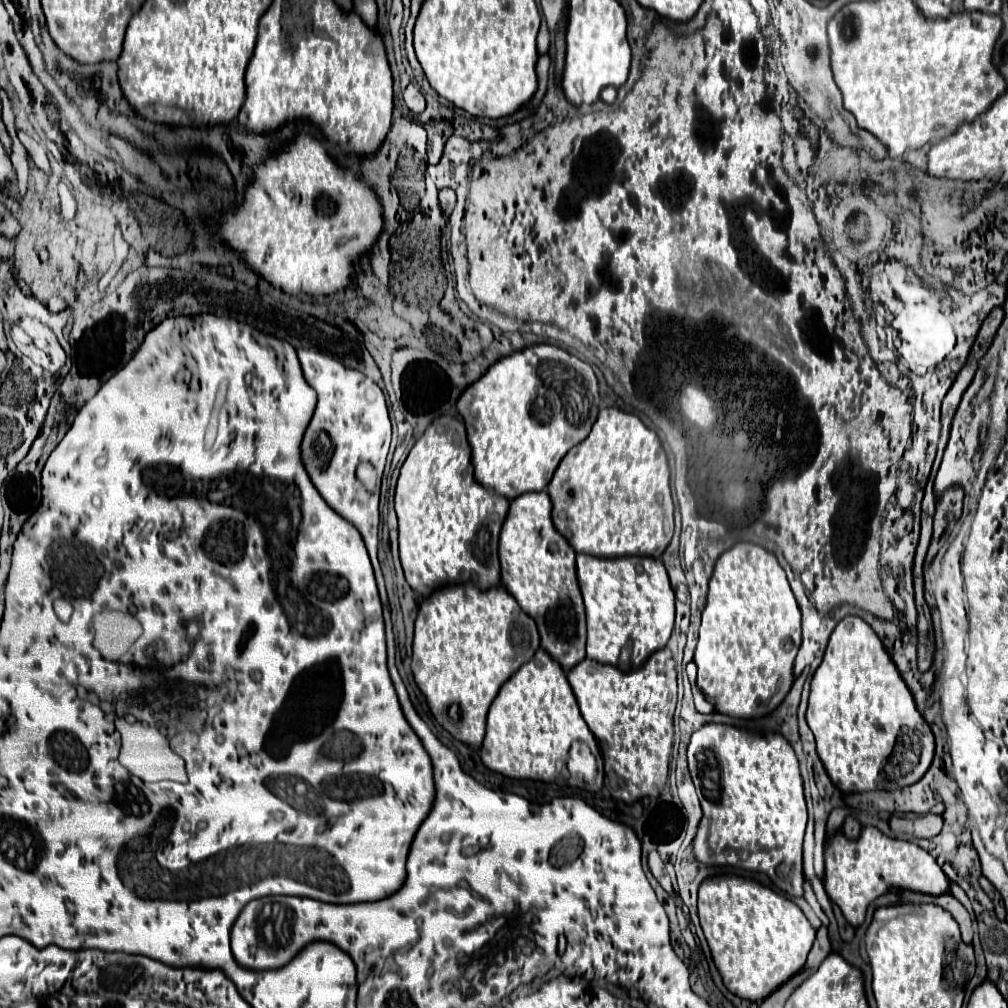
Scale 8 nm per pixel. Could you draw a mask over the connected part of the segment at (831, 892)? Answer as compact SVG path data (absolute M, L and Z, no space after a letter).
M863 828L857 840L845 838L841 832L825 848L825 890L827 896L841 908L845 920L857 928L865 920L867 906L887 894L891 886L921 894L949 894L951 880L943 874L935 858L917 844L903 842L881 834L877 828Z

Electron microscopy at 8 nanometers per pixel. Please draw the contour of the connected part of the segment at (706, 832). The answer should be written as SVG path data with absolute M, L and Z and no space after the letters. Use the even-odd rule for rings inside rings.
M705 724L691 736L687 760L703 810L697 834L693 838L695 860L703 866L719 864L737 866L749 872L763 872L779 890L787 892L789 896L803 896L801 846L807 826L807 806L803 798L803 780L799 774L797 756L791 744L781 734L749 734L735 726ZM731 848L733 854L739 856L739 864L731 864ZM785 860L791 862L791 874L783 880L777 874L777 866Z

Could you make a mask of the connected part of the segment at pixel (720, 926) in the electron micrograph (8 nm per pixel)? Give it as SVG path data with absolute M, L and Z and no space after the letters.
M717 876L701 884L697 914L723 984L735 996L759 1002L797 974L815 940L803 912L785 896L739 876Z

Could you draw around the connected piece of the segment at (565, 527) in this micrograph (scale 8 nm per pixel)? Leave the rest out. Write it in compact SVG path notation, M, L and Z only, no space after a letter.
M617 408L599 412L591 434L571 448L555 470L547 486L553 502L551 518L561 536L573 546L575 552L589 556L651 556L659 558L673 536L673 500L669 488L667 456L661 450L659 438L653 430L633 416Z

